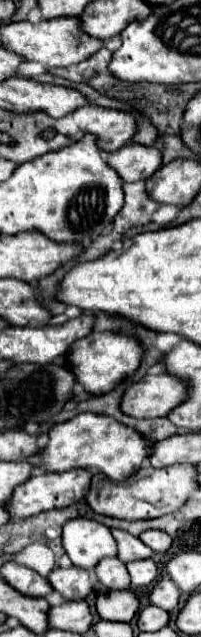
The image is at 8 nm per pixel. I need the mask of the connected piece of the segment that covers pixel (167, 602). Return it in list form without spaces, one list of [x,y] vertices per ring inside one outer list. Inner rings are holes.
[[[163,577],[163,579],[159,579],[155,583],[155,587],[153,587],[151,595],[149,595],[149,601],[153,605],[165,609],[165,611],[173,611],[177,607],[177,603],[179,603],[179,595],[181,593],[179,593],[177,585],[169,577]]]

